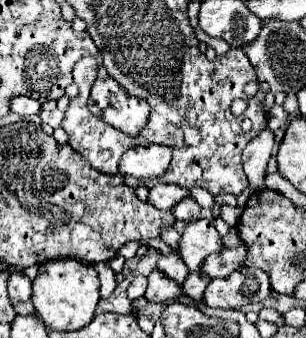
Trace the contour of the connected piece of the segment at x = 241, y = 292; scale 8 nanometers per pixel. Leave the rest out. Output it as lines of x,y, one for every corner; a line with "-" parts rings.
242,267
224,279
212,279
204,291
208,307
242,309
248,303
266,299
270,293
268,275
262,269

